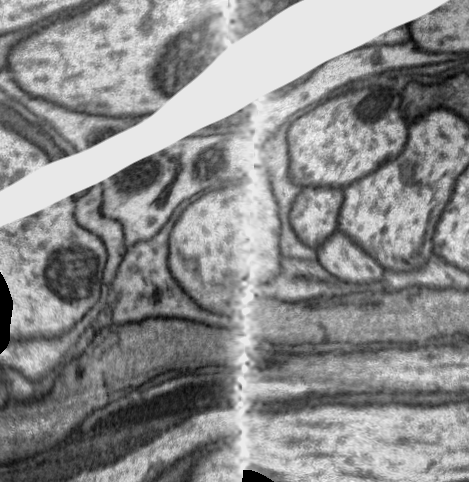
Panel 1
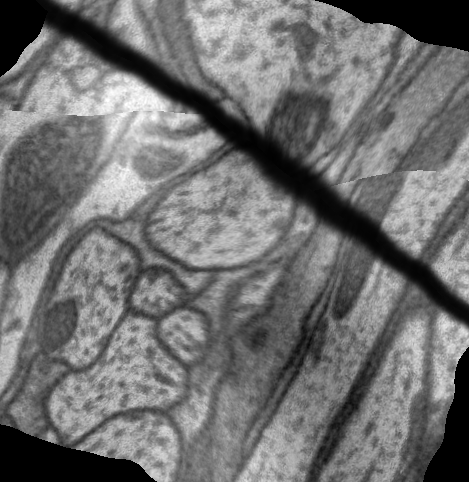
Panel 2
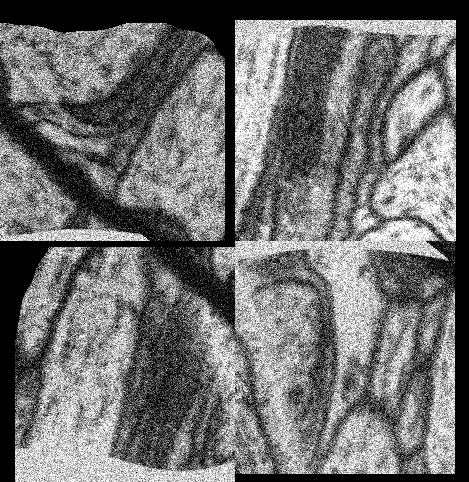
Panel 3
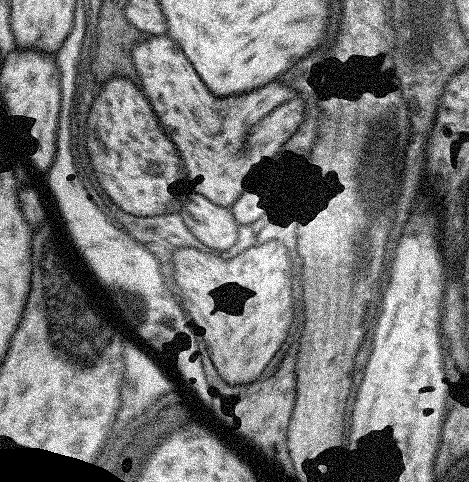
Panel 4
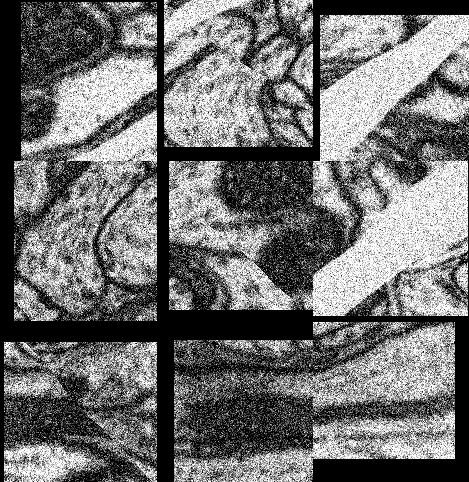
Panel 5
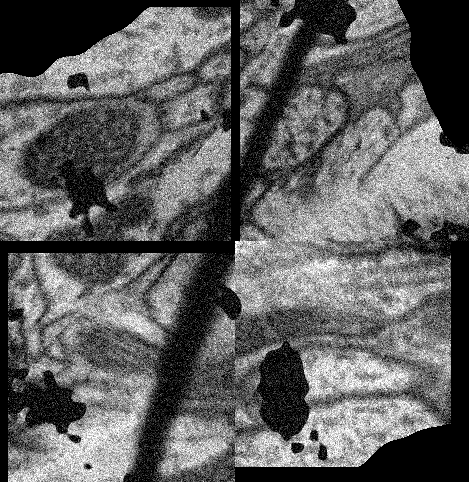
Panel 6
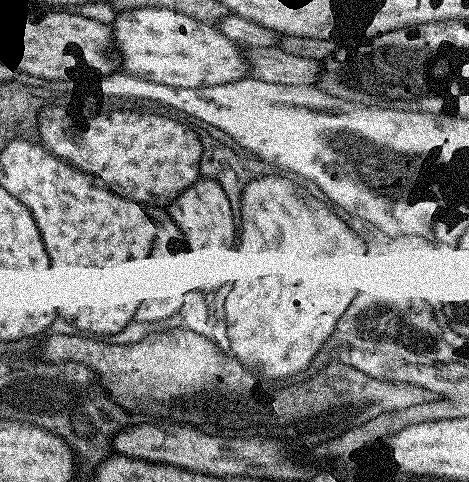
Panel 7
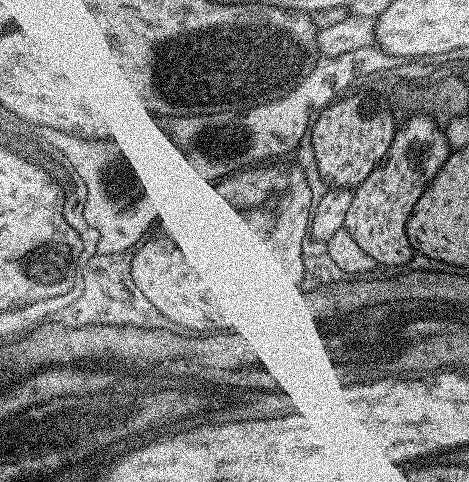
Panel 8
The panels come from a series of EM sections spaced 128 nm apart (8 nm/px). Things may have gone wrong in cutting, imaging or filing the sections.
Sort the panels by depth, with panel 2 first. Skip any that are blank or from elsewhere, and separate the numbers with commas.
2, 1, 8, 3, 5, 4, 6, 7

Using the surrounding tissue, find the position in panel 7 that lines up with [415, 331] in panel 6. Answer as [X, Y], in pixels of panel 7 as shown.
[64, 399]

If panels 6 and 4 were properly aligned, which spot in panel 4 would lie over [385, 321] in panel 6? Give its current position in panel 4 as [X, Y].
[401, 125]

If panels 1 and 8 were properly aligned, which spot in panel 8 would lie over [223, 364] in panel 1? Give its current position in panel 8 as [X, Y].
[201, 368]

